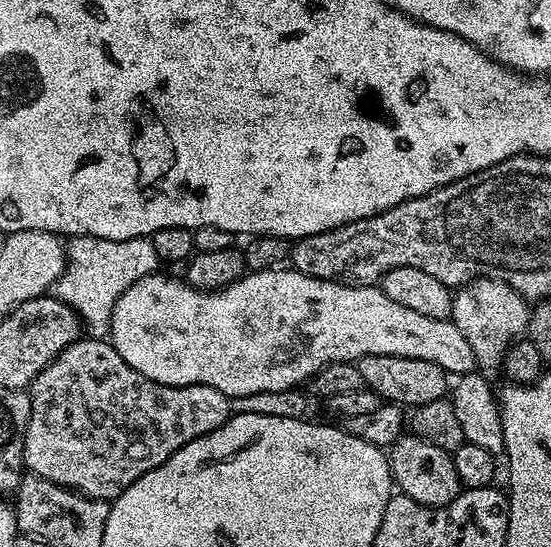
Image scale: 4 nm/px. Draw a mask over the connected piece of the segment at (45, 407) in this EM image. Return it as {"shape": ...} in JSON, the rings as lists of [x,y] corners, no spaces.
{"shape":[[[90,338],[76,340],[53,363],[47,364],[45,370],[41,370],[41,374],[37,374],[37,378],[32,382],[29,395],[31,397],[31,417],[25,434],[25,450],[23,451],[26,471],[54,484],[61,484],[64,488],[81,492],[93,500],[108,502],[118,498],[127,487],[133,482],[137,482],[137,478],[141,478],[141,474],[161,466],[161,462],[165,462],[181,446],[220,428],[233,414],[232,401],[225,394],[221,394],[221,390],[213,390],[213,386],[204,384],[162,384],[156,380],[150,380],[145,378],[145,374],[133,370],[133,366],[129,366],[125,362],[125,358],[121,358],[121,354],[117,354],[117,350],[110,342]]]}

